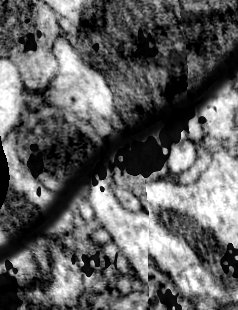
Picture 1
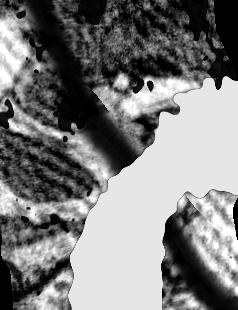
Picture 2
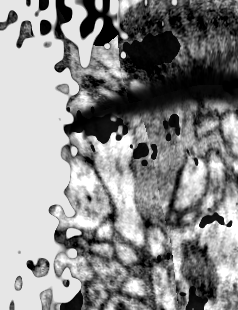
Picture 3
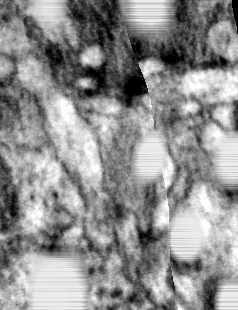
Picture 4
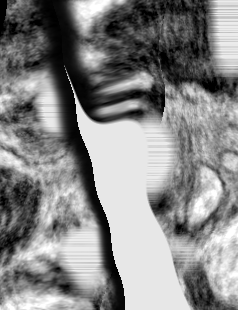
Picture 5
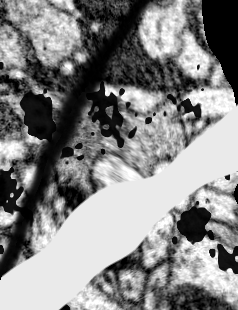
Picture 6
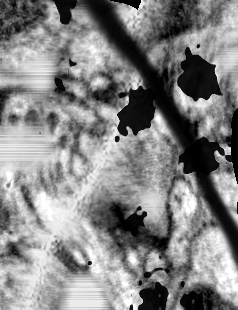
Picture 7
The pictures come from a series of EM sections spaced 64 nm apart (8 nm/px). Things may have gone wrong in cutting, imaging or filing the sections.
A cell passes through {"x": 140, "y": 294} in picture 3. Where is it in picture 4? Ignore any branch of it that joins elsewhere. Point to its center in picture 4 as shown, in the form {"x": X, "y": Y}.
{"x": 114, "y": 264}

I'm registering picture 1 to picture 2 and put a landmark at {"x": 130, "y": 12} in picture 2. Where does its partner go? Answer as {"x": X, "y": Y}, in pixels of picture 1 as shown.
{"x": 206, "y": 25}

